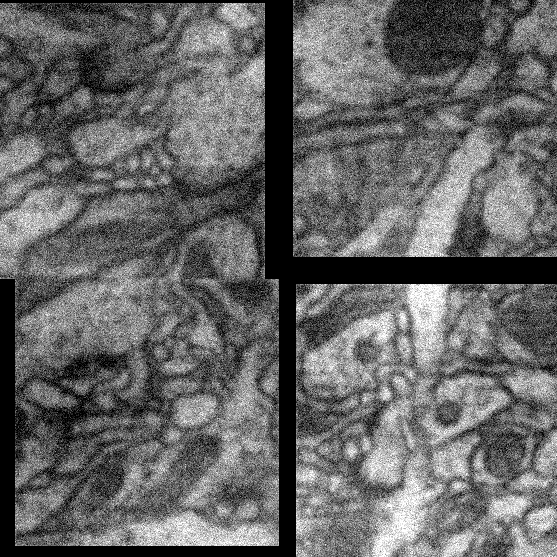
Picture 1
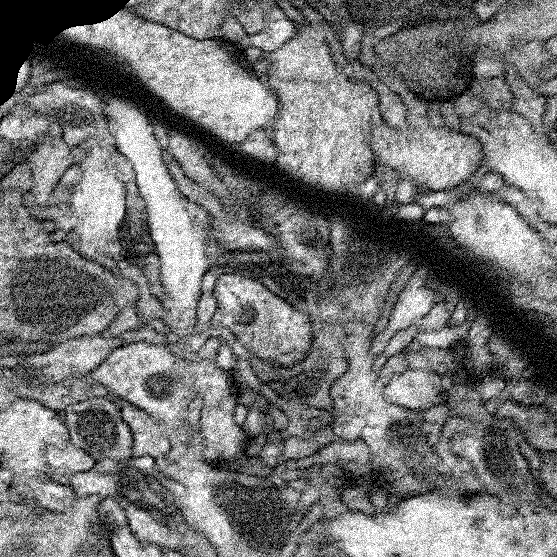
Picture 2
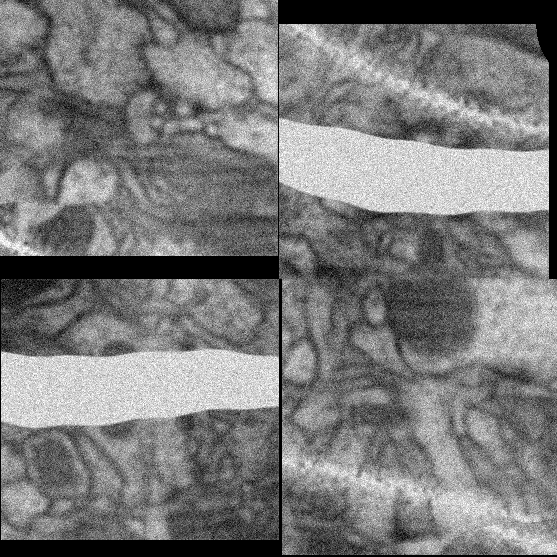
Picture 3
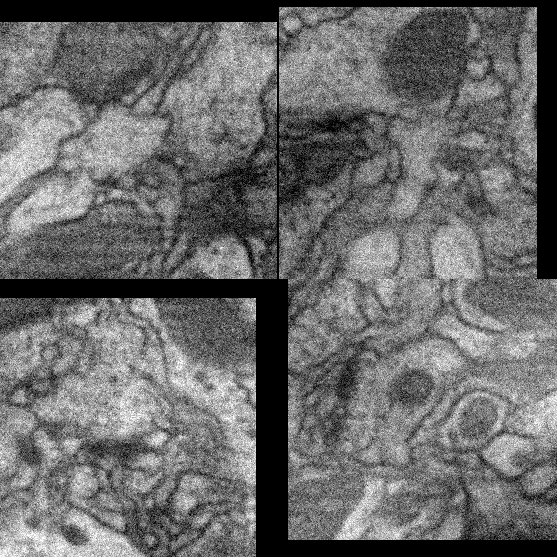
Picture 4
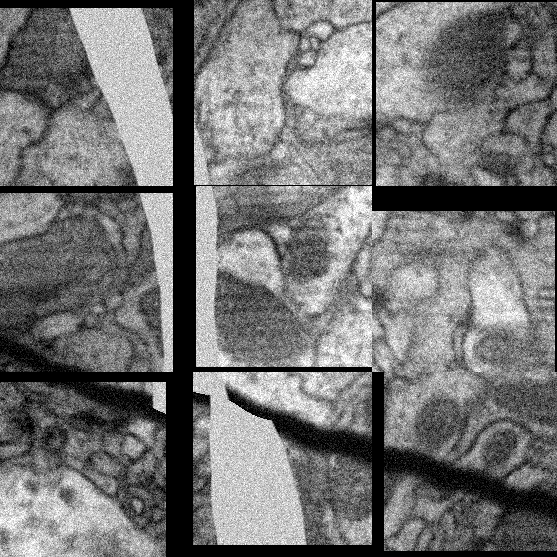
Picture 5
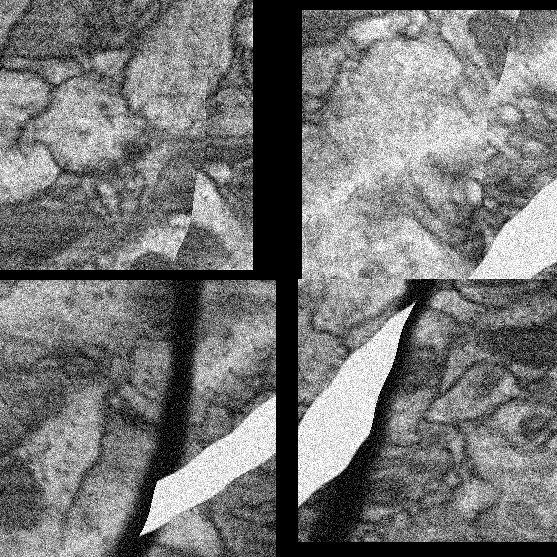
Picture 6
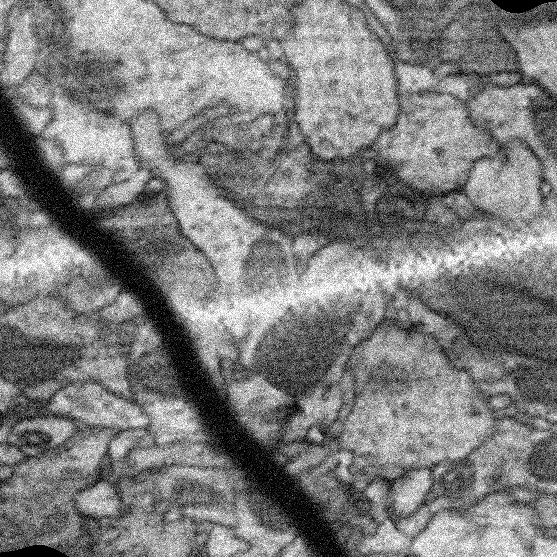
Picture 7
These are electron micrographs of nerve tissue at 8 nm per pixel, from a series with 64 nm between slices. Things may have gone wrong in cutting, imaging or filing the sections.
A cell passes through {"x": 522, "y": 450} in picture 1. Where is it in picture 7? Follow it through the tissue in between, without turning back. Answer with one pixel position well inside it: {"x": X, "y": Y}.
{"x": 84, "y": 401}

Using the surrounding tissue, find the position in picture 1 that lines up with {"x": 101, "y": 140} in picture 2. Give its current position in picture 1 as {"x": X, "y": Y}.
{"x": 511, "y": 155}

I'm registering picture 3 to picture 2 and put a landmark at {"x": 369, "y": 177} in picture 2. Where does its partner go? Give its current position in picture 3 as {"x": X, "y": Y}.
{"x": 149, "y": 90}

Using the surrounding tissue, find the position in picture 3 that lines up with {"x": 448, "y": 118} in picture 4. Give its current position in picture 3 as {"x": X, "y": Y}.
{"x": 403, "y": 371}

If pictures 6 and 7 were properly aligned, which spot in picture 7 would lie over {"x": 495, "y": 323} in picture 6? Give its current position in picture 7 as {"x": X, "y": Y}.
{"x": 76, "y": 335}

